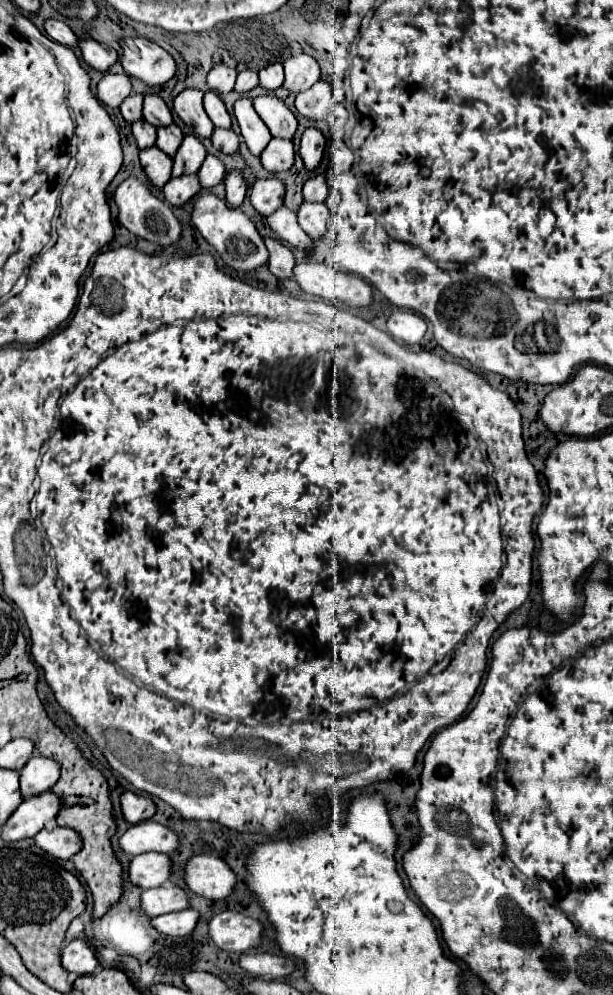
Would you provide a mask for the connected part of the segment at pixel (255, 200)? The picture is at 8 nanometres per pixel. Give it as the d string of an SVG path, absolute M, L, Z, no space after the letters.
M267 178L267 180L257 180L251 188L251 206L261 214L261 216L271 216L277 208L283 206L283 196L285 196L285 186L277 178Z

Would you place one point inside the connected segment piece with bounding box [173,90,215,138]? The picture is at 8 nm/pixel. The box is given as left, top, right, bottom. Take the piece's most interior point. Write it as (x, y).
(189, 104)

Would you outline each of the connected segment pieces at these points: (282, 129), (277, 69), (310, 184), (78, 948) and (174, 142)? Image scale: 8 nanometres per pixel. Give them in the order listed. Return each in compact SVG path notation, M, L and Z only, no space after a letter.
M265 94L253 100L257 114L261 116L261 120L267 124L267 128L271 130L271 134L275 138L285 138L285 140L293 140L295 130L297 130L297 120L293 116L293 112L273 94Z
M273 64L273 66L267 66L259 72L259 80L261 80L261 86L269 92L275 92L277 88L283 86L283 66L281 64Z
M319 174L305 182L303 186L305 202L325 202L327 200L327 180L325 174Z
M71 940L63 952L61 952L61 964L67 972L75 974L75 976L83 976L83 974L93 974L95 968L99 966L99 960L93 952L93 948L89 946L87 940Z
M171 124L171 126L165 126L165 128L157 130L157 148L163 150L171 158L177 154L177 148L181 146L181 140L183 140L183 132L177 124Z

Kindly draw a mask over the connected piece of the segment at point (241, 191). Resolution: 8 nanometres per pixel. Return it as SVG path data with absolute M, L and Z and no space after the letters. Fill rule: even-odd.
M235 170L235 172L227 172L225 176L225 186L227 186L227 194L225 194L225 202L231 208L239 208L245 194L247 194L247 184L243 180L243 176Z

